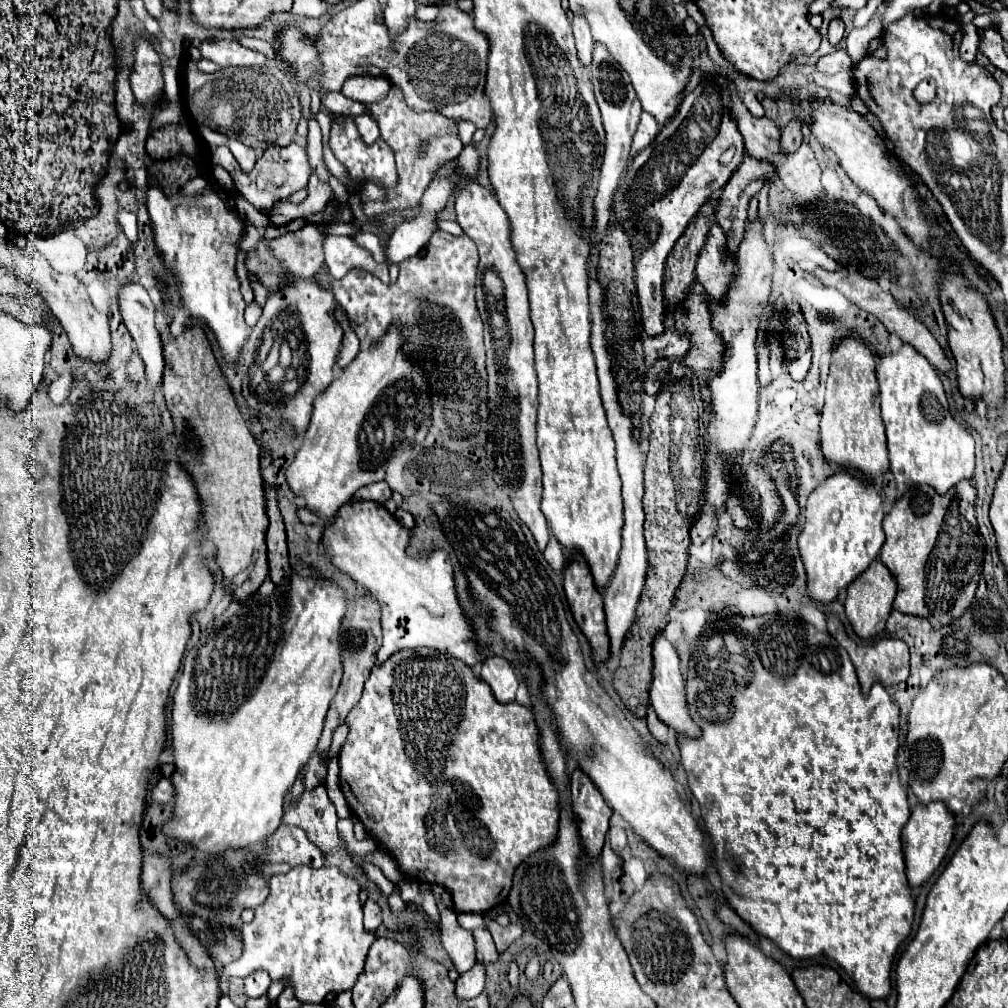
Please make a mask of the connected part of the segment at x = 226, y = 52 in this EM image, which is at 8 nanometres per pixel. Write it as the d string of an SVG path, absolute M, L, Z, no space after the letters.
M206 40L200 44L202 58L218 64L220 68L226 66L260 66L266 62L266 56L254 50L240 46L234 40Z

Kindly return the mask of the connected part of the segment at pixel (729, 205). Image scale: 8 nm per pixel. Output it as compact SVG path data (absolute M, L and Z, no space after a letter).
M744 158L744 162L738 166L738 170L732 174L732 178L722 188L720 202L716 202L716 222L726 232L728 258L736 258L740 238L744 238L744 226L746 226L746 220L748 220L750 200L764 188L766 182L774 182L774 180L776 180L776 170L772 170L772 162L758 162L756 158Z

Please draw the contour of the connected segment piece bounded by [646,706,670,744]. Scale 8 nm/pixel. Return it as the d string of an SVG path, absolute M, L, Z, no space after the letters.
M652 706L648 708L646 722L648 722L648 730L650 730L650 734L652 734L660 744L666 744L666 742L668 742L668 730L670 730L670 728L656 716L656 712L654 712Z

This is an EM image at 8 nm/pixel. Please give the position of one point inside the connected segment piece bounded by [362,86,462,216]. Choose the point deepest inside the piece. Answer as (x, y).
(400, 126)

